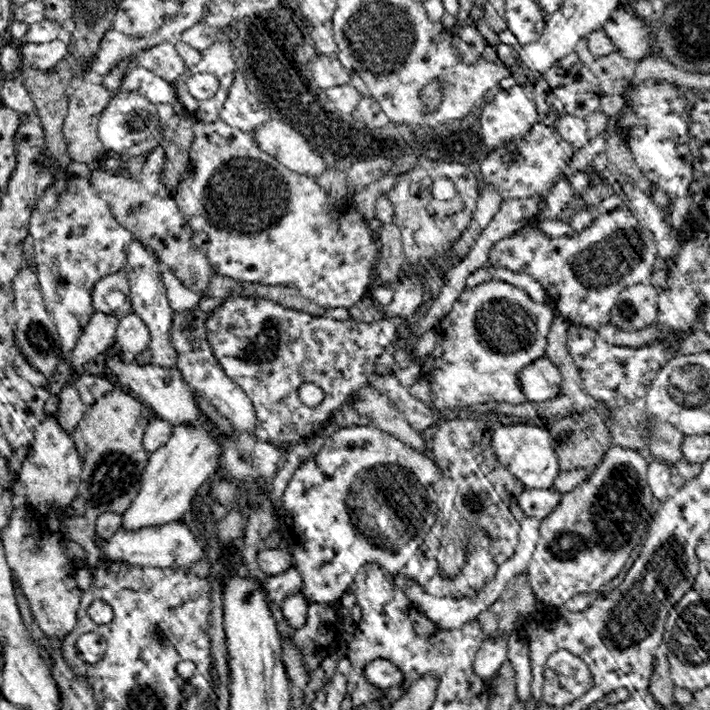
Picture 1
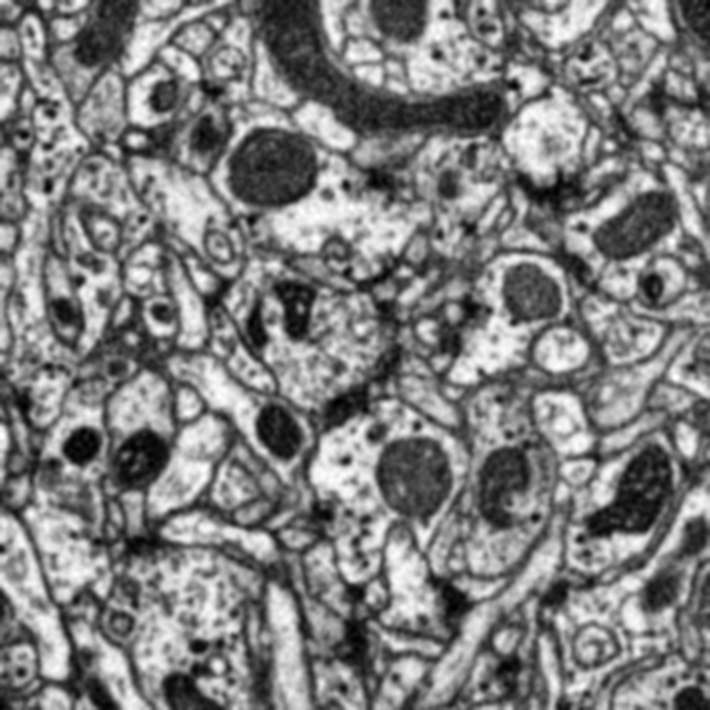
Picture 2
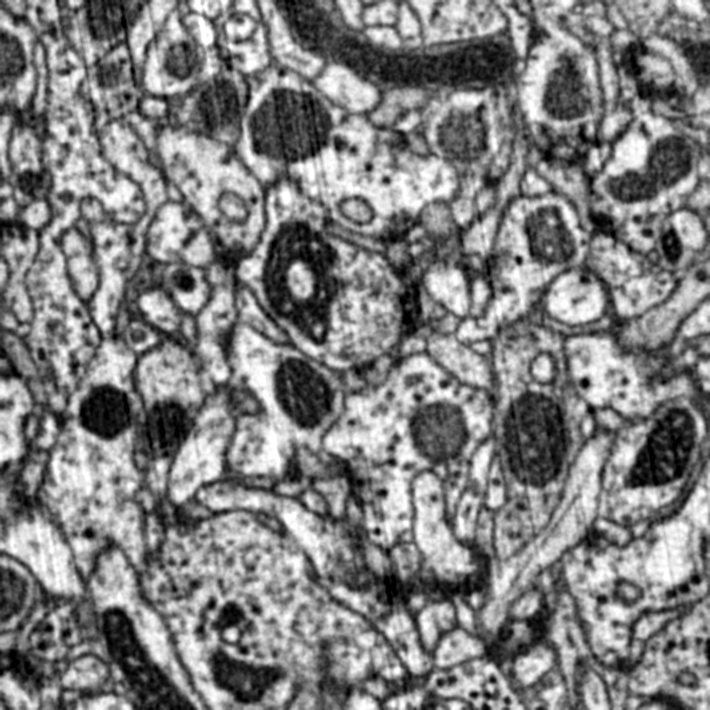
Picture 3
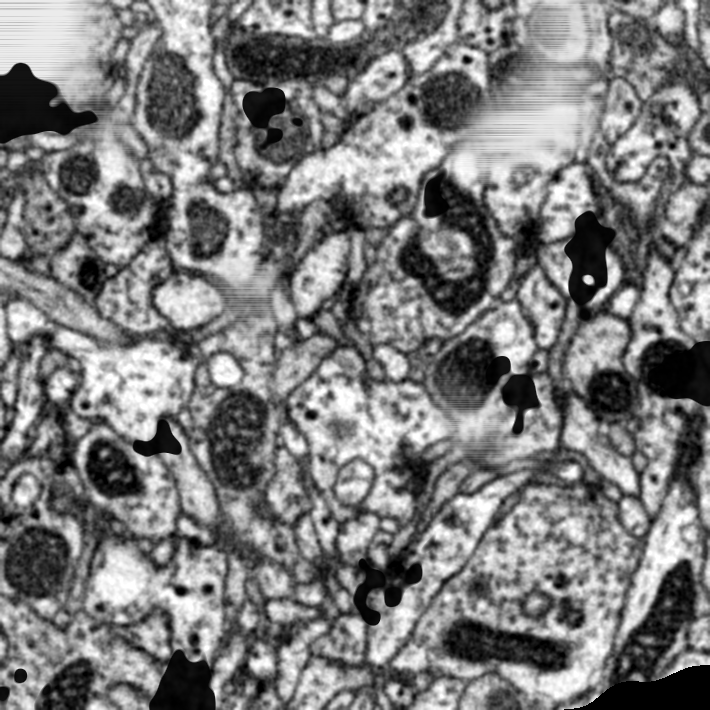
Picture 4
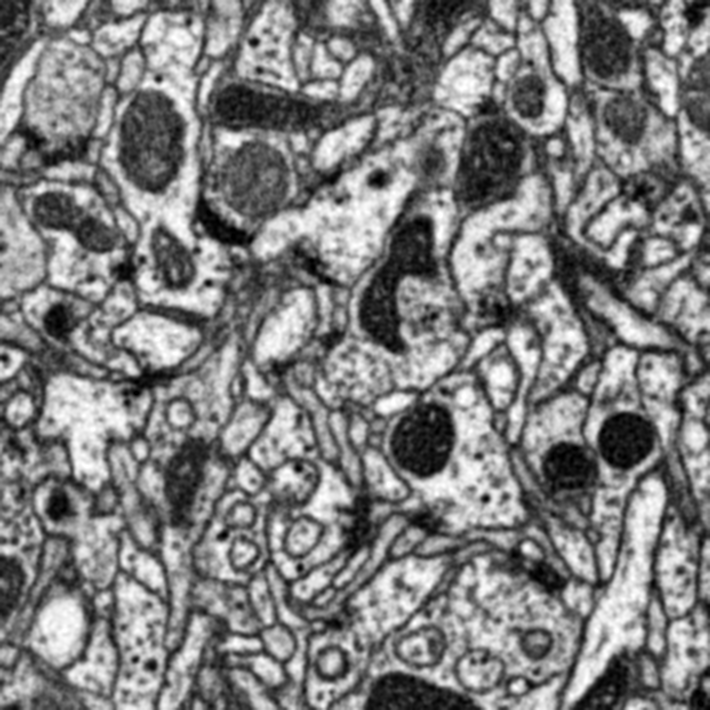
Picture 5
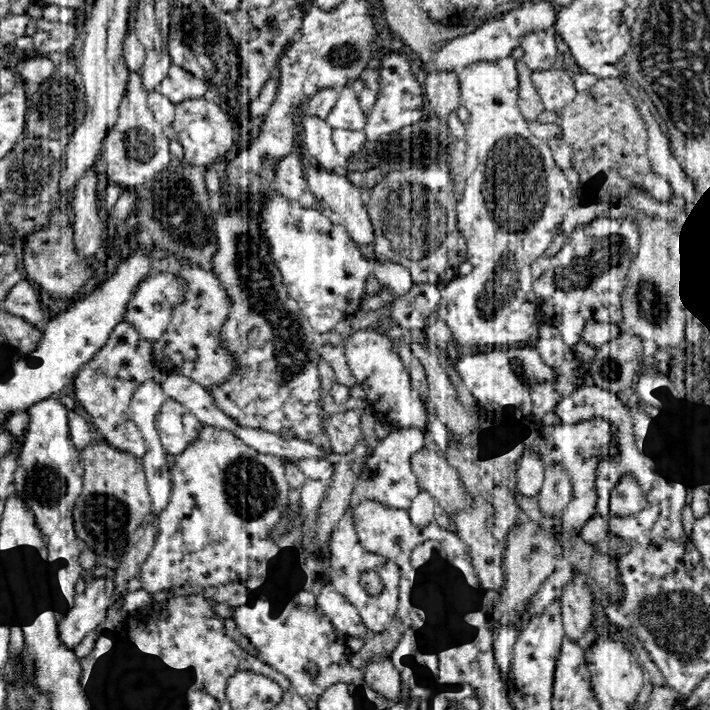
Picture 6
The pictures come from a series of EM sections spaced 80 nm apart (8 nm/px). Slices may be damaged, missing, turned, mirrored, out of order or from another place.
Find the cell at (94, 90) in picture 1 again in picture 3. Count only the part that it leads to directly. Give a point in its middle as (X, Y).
(110, 86)

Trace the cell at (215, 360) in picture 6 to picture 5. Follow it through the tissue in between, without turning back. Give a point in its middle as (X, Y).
(479, 270)

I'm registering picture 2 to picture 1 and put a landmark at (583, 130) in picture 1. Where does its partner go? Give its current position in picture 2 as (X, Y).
(605, 100)

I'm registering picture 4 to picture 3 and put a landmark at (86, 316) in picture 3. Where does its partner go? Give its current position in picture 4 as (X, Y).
(677, 272)

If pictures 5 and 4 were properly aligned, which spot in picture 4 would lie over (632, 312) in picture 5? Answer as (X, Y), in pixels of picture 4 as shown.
(664, 237)

